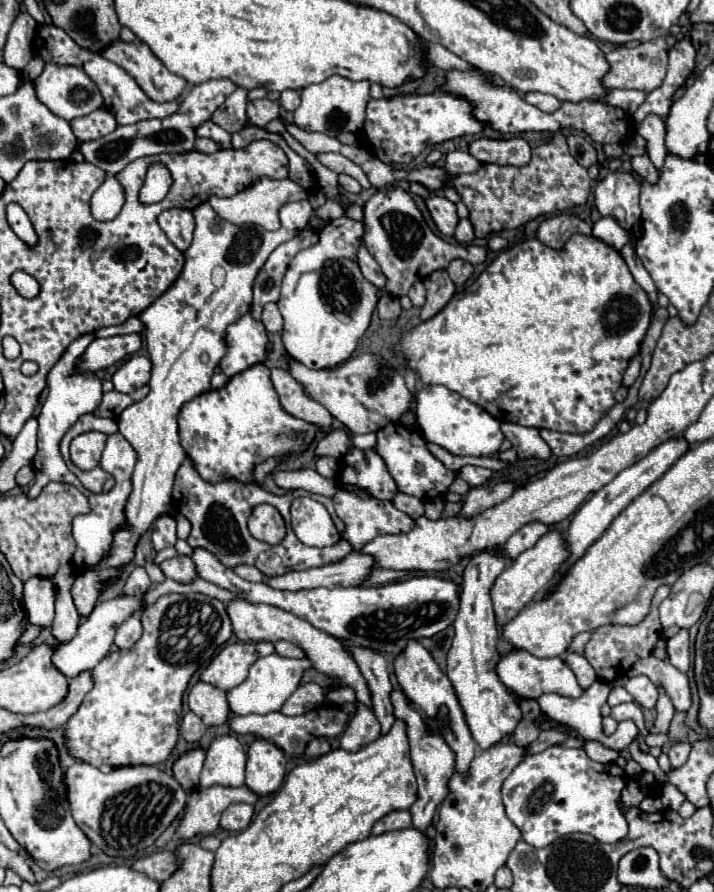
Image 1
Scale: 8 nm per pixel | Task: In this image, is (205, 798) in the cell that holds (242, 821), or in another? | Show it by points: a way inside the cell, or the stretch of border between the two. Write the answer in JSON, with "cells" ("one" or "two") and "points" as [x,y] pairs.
{"cells":"two","points":[[219,826],[222,813],[224,812],[224,809],[228,807],[228,805],[244,802],[254,806]]}

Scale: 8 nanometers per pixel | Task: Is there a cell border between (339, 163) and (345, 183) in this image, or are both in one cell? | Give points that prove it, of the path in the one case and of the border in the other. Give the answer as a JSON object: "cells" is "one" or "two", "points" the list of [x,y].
{"cells":"two","points":[[338,174],[345,173],[346,175],[350,175],[350,177],[356,179],[356,181],[358,181],[358,183],[360,183],[360,185],[363,188]]}

